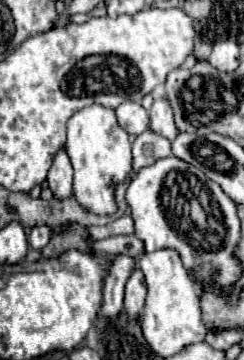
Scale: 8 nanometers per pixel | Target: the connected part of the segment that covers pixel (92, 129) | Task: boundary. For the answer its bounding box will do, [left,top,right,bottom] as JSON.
[66,105,132,215]

